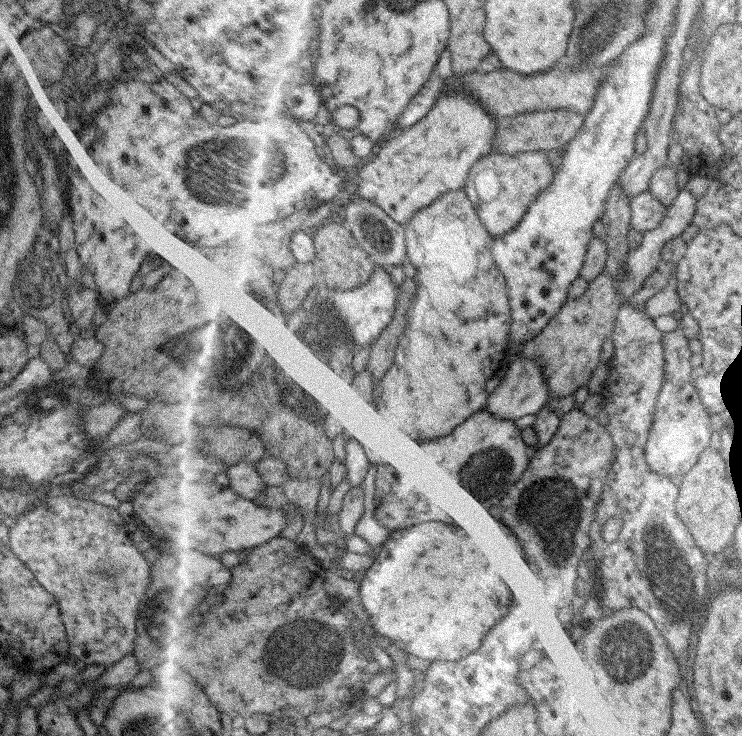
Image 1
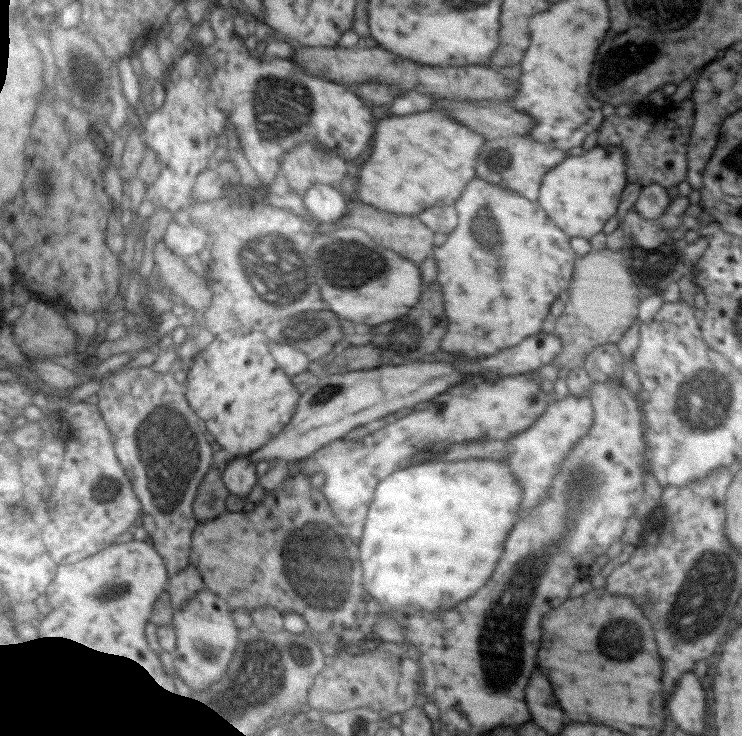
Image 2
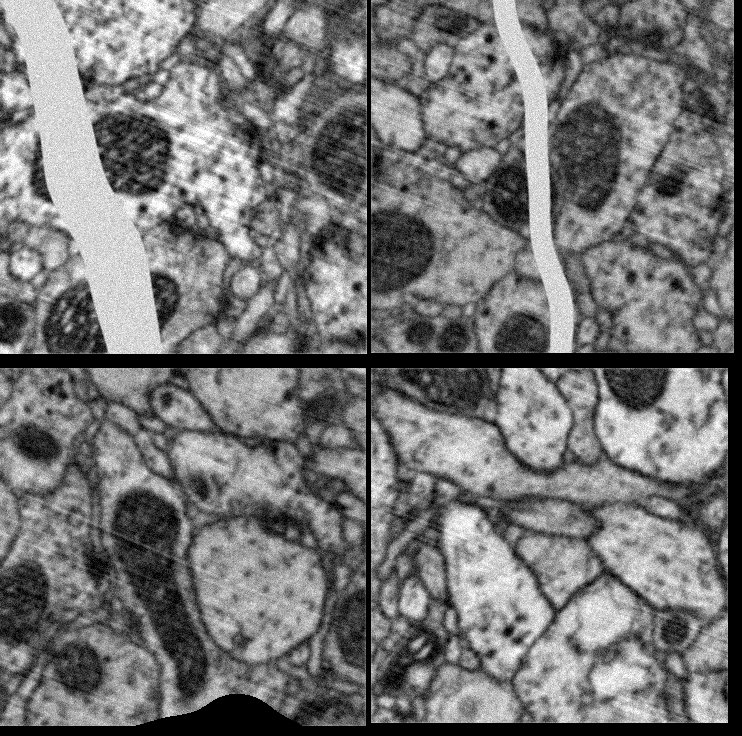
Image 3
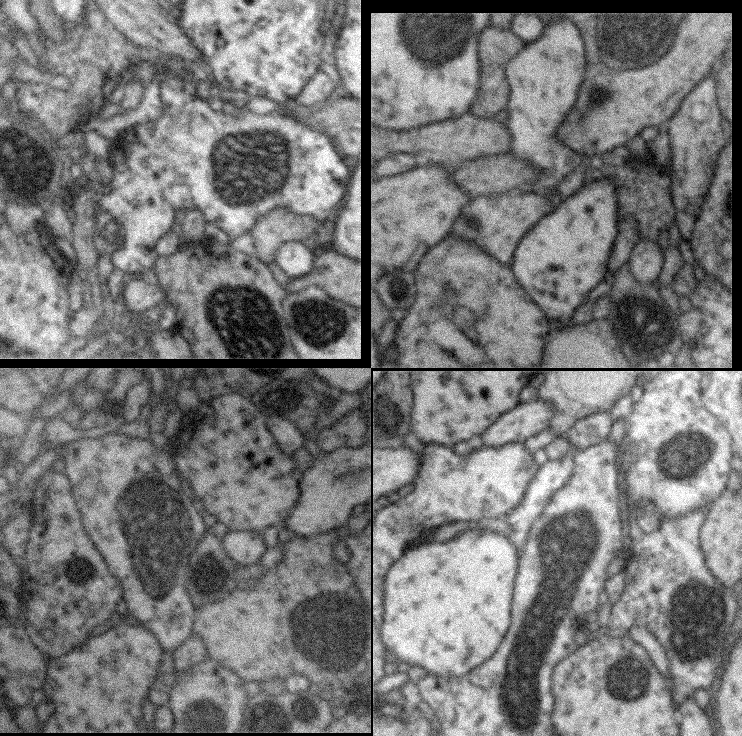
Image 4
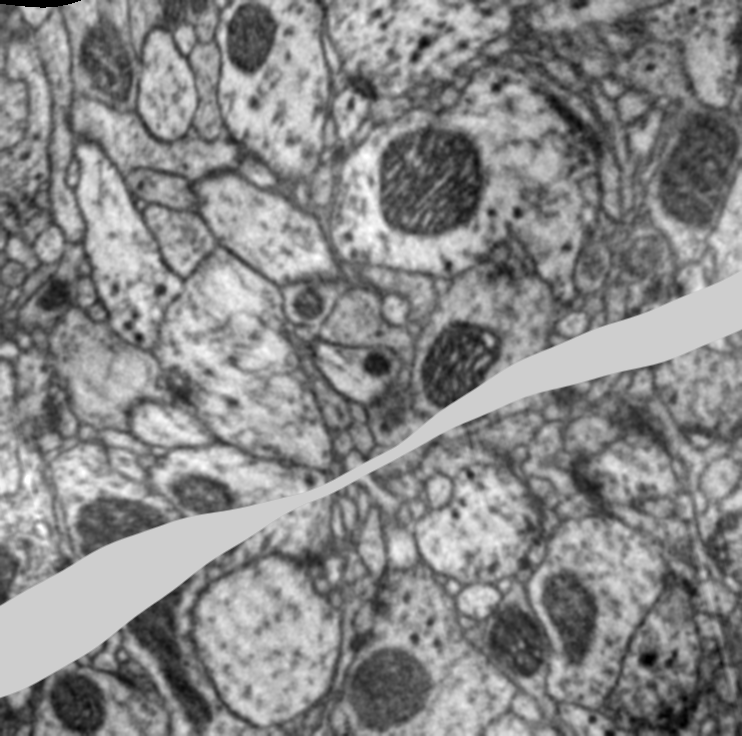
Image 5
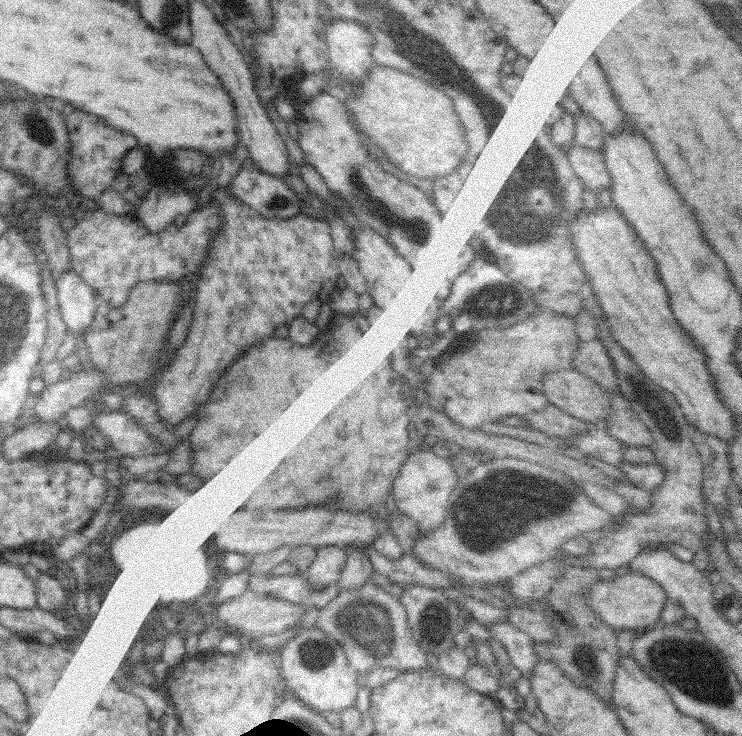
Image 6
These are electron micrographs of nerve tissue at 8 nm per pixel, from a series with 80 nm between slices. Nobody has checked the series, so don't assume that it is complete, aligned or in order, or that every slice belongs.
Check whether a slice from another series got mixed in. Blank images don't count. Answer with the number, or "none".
6

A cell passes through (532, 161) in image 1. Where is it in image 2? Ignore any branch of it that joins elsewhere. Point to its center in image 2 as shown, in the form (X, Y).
(517, 163)

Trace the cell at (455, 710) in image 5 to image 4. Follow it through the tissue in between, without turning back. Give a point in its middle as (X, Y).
(307, 617)

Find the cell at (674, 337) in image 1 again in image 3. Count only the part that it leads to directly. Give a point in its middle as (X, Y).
(33, 438)

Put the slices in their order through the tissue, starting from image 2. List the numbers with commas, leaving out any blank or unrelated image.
2, 4, 3, 5, 1

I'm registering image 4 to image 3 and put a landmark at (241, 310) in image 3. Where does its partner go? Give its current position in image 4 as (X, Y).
(142, 322)

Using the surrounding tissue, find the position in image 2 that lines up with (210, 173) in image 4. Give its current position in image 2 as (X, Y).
(248, 108)

